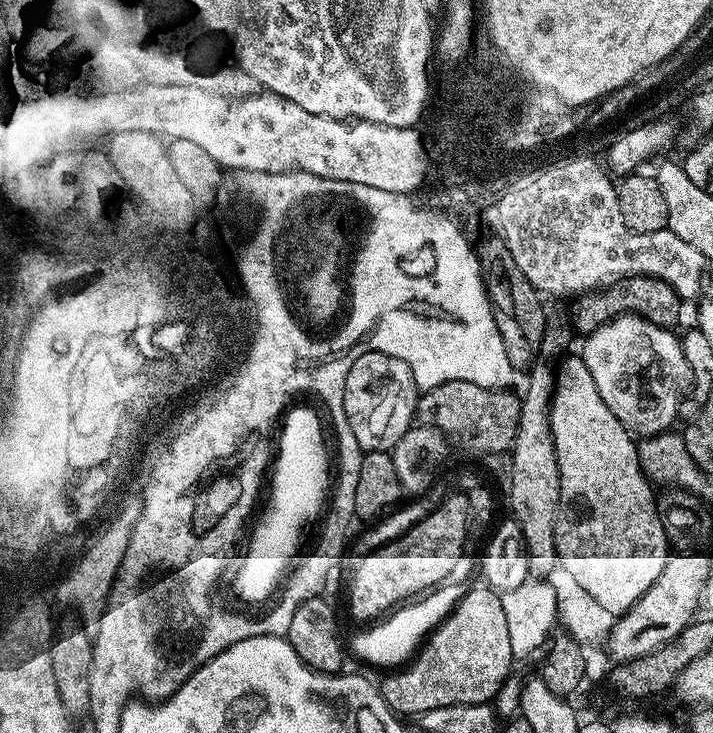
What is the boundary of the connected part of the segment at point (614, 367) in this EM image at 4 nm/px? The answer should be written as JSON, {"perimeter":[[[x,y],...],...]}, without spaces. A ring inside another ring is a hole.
{"perimeter":[[[621,314],[613,316],[609,323],[598,326],[583,337],[582,355],[586,370],[590,370],[598,386],[598,394],[602,394],[602,402],[610,406],[610,414],[614,414],[614,418],[618,418],[629,432],[641,437],[657,436],[660,432],[669,431],[675,425],[672,423],[677,423],[680,401],[690,388],[692,371],[680,345],[681,337],[675,336],[672,331],[671,327],[650,322],[645,316]]]}

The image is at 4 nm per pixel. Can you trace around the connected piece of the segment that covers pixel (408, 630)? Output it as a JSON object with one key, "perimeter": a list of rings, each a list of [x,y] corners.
{"perimeter":[[[448,582],[424,597],[416,601],[401,605],[382,621],[369,625],[366,630],[356,633],[352,640],[349,639],[348,646],[355,656],[374,666],[380,666],[383,670],[405,665],[423,644],[431,631],[441,623],[456,607],[457,602],[463,598],[469,590],[469,583]]]}

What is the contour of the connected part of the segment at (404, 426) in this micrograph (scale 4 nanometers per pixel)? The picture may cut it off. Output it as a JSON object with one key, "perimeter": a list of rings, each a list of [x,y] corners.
{"perimeter":[[[381,352],[362,354],[354,362],[354,366],[350,366],[350,374],[346,374],[344,387],[346,418],[358,438],[358,446],[364,452],[391,453],[392,447],[399,442],[402,434],[413,427],[417,419],[417,399],[418,389],[414,374],[410,374],[410,366],[402,362],[402,358],[394,358]]]}

